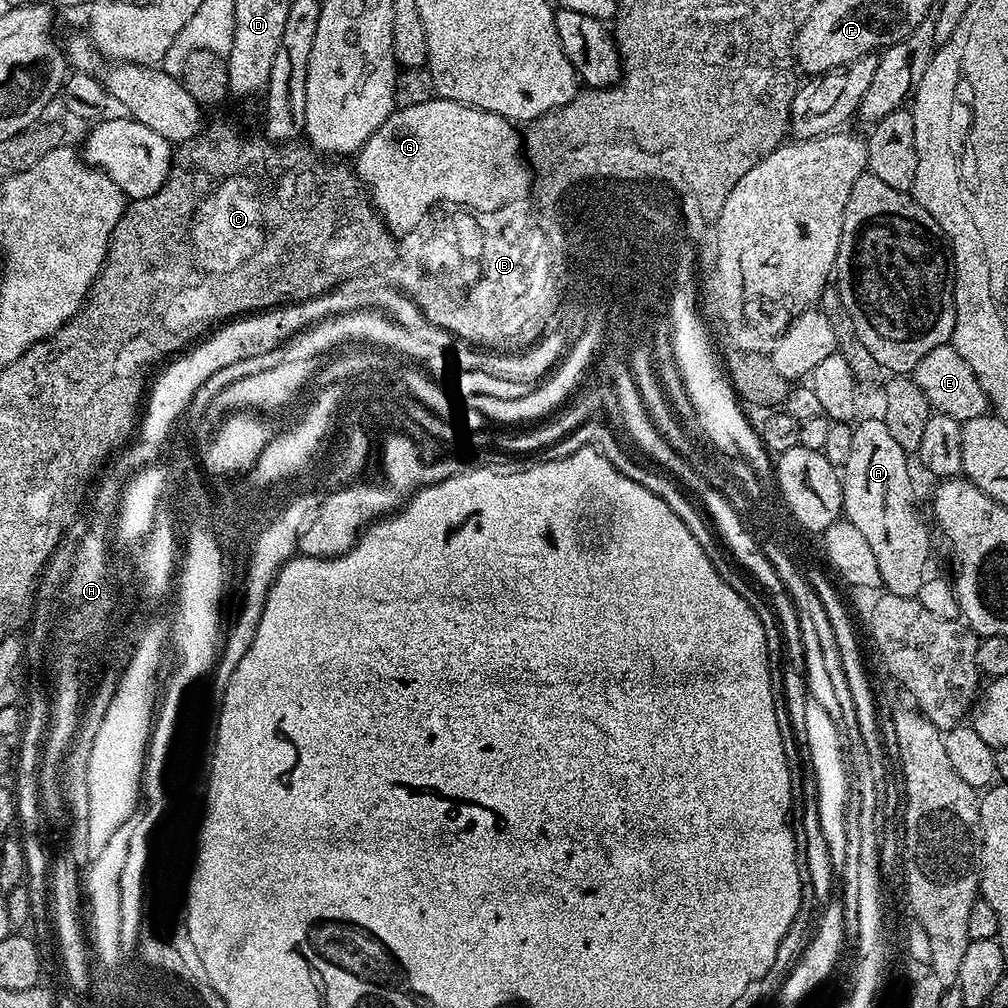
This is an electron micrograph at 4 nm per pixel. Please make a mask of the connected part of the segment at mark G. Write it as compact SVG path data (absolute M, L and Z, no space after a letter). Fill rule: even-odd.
M433 98L421 104L405 104L393 110L355 153L354 171L389 232L404 232L408 224L416 224L416 216L424 212L424 204L432 204L440 196L464 200L464 204L476 204L476 208L496 208L508 196L520 196L524 184L532 182L522 136L519 131L516 133L516 128L513 121L457 100Z

